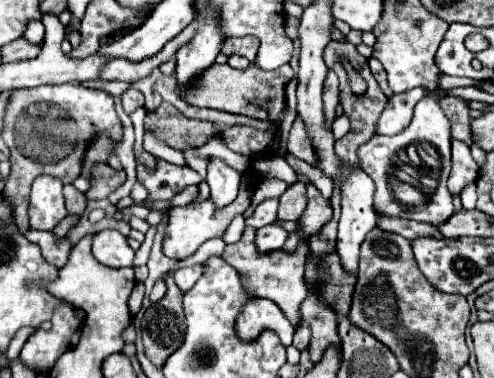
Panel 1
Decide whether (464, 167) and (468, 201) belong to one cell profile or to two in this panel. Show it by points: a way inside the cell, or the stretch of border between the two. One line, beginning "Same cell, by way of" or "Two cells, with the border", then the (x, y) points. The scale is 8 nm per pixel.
Two cells, with the border (460, 194), (463, 190), (463, 187), (465, 187), (467, 183), (476, 182)

